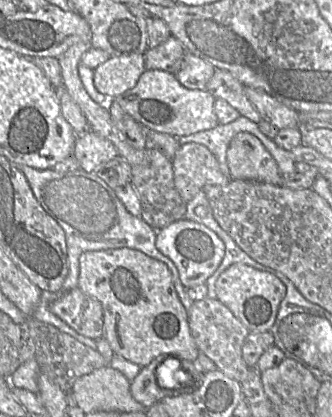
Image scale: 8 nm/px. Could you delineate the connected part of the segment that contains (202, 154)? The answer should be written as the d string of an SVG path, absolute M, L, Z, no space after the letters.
M182 144L171 159L174 185L185 202L205 186L225 185L230 176L224 173L217 158L204 145Z

